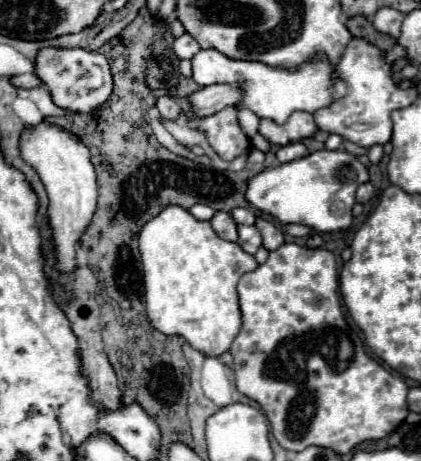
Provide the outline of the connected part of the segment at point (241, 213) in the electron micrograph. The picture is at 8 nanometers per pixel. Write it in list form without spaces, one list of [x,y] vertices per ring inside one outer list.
[[[235,208],[233,210],[233,220],[237,222],[237,224],[247,224],[247,226],[251,226],[253,222],[255,222],[255,214],[251,212],[251,210],[247,210],[247,208]]]

